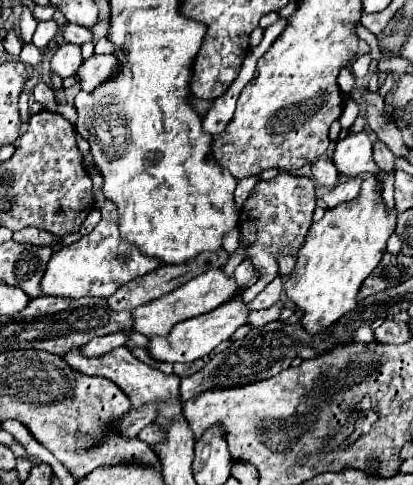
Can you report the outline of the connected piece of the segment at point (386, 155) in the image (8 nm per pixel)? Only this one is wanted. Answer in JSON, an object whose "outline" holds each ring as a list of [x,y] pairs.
{"outline":[[[375,138],[375,144],[373,144],[373,158],[375,158],[375,162],[377,162],[383,170],[393,172],[395,156],[391,154],[391,150],[389,150],[389,148],[379,140],[379,138]]]}

